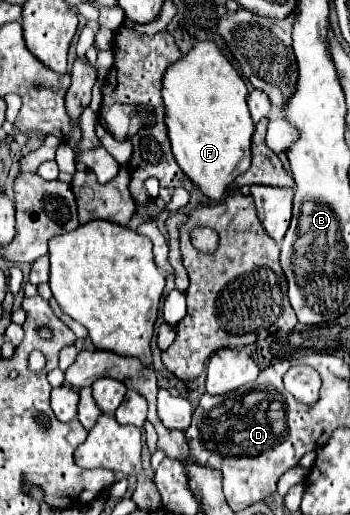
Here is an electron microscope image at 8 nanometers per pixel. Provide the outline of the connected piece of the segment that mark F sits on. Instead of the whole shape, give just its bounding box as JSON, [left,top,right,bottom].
[162,42,255,200]

